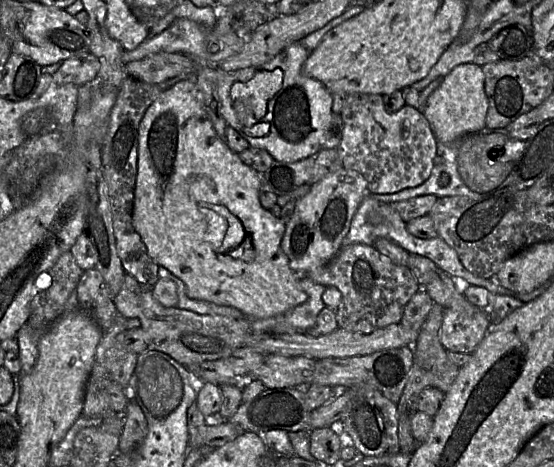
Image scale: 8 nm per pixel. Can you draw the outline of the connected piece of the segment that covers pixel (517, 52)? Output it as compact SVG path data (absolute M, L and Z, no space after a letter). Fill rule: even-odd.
M521 24L502 28L487 44L501 59L519 60L534 54L532 32Z

